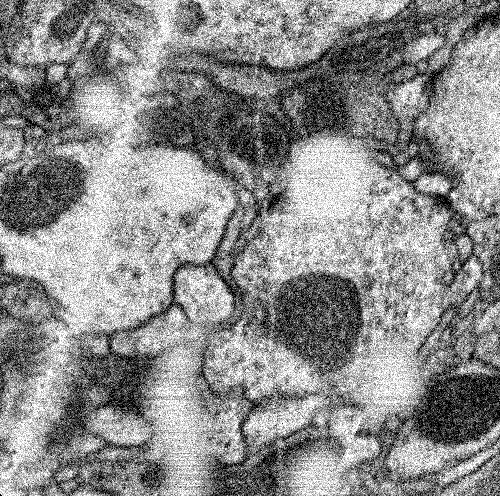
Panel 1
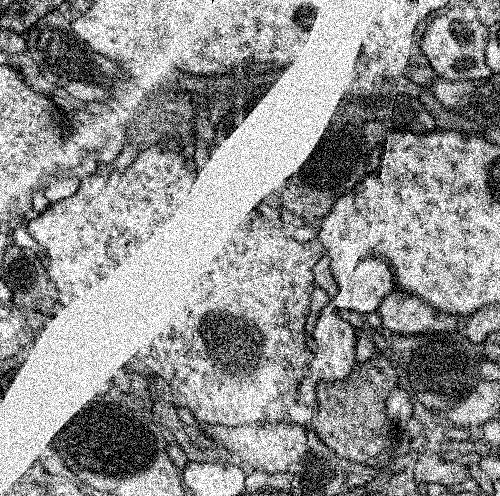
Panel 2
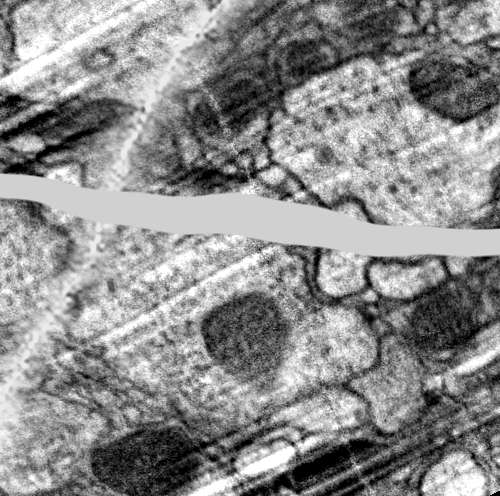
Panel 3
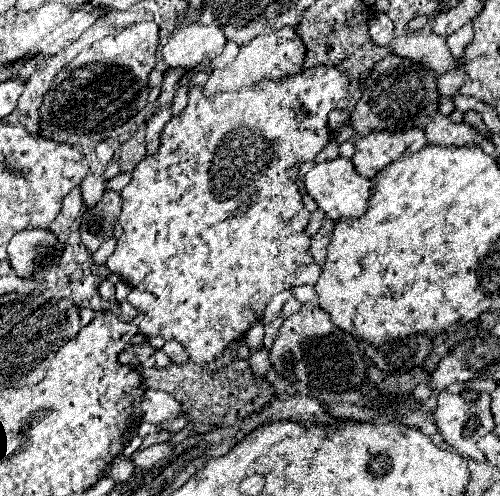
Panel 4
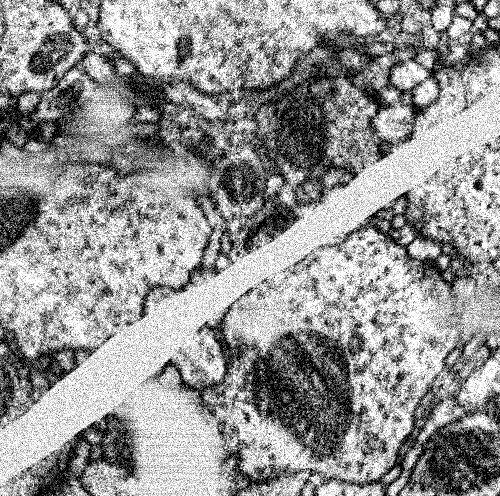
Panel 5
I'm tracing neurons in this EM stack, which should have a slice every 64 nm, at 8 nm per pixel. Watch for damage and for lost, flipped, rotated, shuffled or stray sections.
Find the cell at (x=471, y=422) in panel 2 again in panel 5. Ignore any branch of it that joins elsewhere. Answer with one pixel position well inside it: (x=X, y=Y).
(x=107, y=484)

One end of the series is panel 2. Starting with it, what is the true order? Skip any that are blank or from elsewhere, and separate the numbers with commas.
2, 4, 3, 1, 5

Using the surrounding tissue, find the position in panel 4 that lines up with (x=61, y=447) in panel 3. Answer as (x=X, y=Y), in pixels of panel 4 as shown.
(x=24, y=162)

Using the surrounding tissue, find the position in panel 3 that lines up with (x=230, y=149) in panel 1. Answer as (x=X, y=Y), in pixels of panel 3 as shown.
(x=253, y=111)

